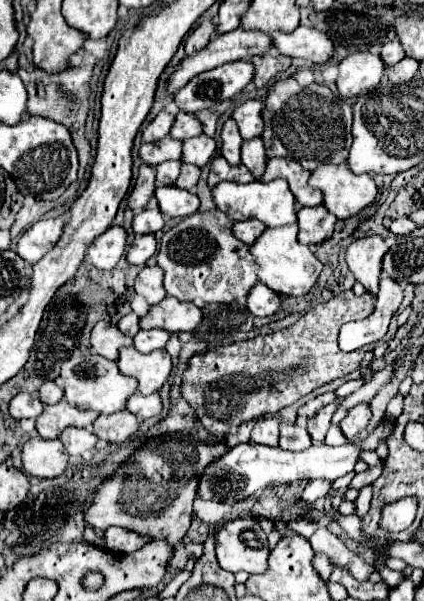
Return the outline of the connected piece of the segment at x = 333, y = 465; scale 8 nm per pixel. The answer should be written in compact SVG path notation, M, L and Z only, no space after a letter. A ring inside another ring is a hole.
M382 419L378 427L366 439L362 439L362 443L346 443L340 447L326 447L324 443L318 443L300 453L284 451L280 447L258 445L258 443L236 445L206 467L198 483L198 497L218 501L218 503L238 503L274 485L284 485L284 483L304 481L304 479L318 479L318 477L334 481L354 469L362 451L376 451L378 445L386 443L386 439L394 433L394 427L396 427L396 421Z

